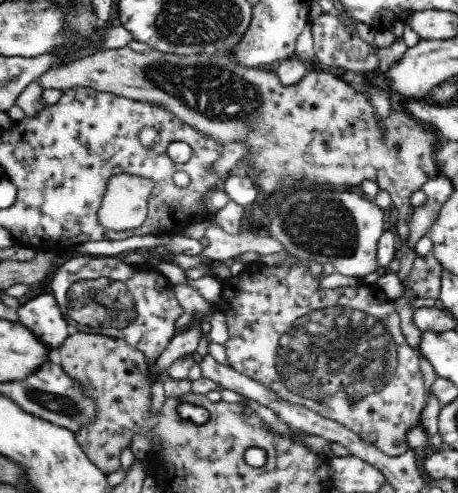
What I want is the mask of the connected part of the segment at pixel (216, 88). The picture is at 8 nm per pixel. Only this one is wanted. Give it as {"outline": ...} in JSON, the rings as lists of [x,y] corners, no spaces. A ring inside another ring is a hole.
{"outline":[[[126,46],[97,51],[72,63],[51,68],[38,79],[45,89],[90,87],[130,100],[152,103],[164,107],[194,130],[218,141],[222,148],[228,143],[242,143],[244,156],[240,158],[238,168],[246,170],[249,175],[255,172],[258,188],[267,195],[300,184],[326,188],[330,185],[337,189],[339,186],[360,186],[365,180],[374,180],[380,189],[390,193],[392,206],[397,212],[395,223],[402,242],[398,246],[400,269],[397,277],[404,292],[402,297],[410,302],[420,298],[416,290],[412,290],[408,284],[408,276],[416,256],[406,244],[409,233],[408,217],[413,212],[410,197],[438,170],[435,152],[441,146],[440,133],[436,129],[425,128],[420,120],[395,105],[387,117],[378,118],[367,95],[359,90],[350,78],[311,70],[294,84],[282,84],[274,71],[243,68],[234,61],[232,55],[225,53],[177,56],[148,49],[138,54]]]}

